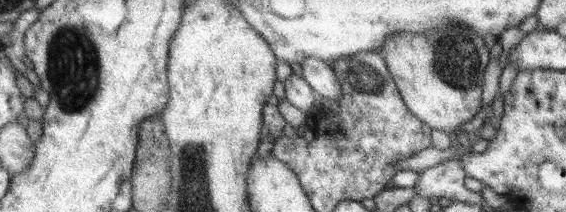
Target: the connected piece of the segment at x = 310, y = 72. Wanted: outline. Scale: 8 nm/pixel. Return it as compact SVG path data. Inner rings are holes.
M307 57L302 65L303 78L320 97L341 99L343 91L337 73L330 64L317 57Z

